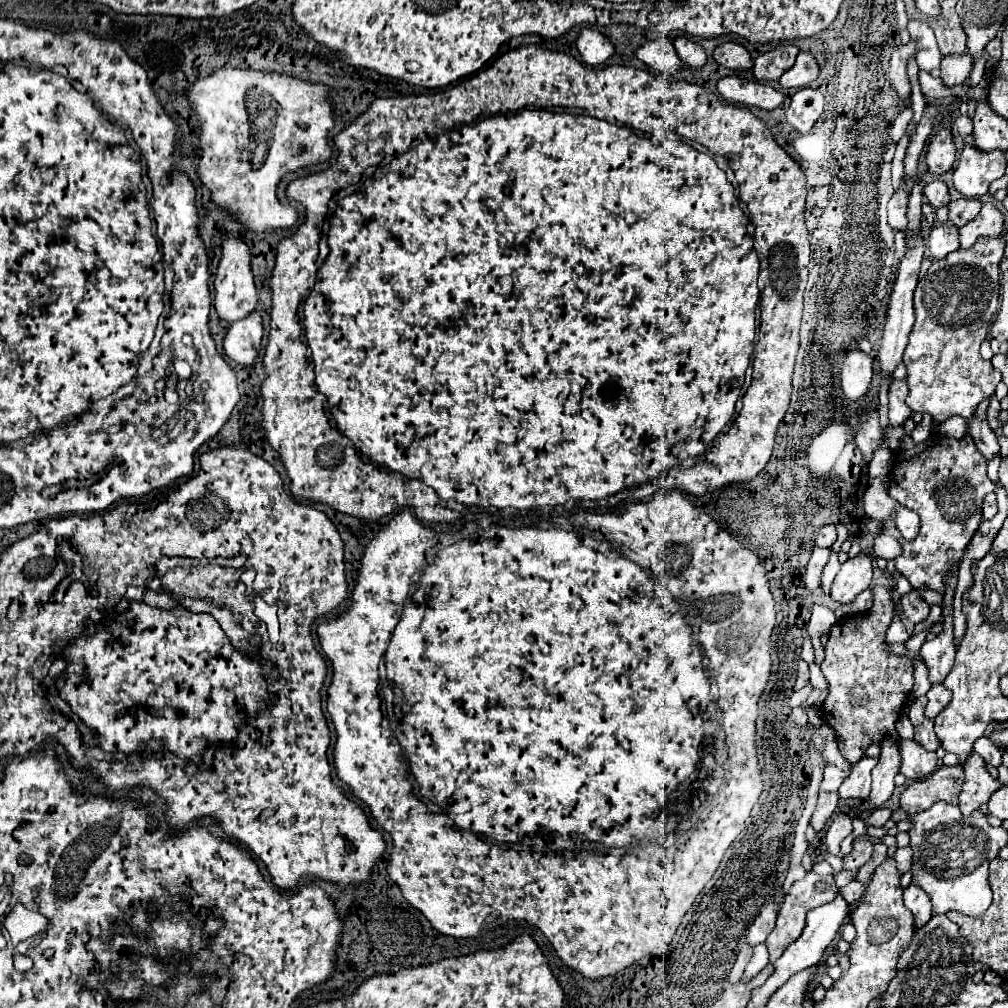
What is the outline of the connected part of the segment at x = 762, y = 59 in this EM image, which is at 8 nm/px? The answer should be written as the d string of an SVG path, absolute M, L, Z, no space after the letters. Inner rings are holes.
M776 46L770 52L760 54L754 60L754 76L758 80L778 80L786 68L790 68L794 64L794 58L800 50L796 46Z

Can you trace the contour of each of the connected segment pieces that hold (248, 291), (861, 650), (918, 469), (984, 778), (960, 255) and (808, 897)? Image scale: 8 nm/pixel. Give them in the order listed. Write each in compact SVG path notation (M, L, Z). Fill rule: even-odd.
M232 232L222 234L220 246L222 246L222 258L220 258L220 264L216 270L216 280L214 280L214 288L216 288L214 308L220 318L224 318L226 322L234 322L234 320L240 320L246 314L250 314L258 302L258 290L254 286L254 274L252 274L252 266L250 266L252 254L250 254L248 244L244 244L244 240L234 236Z
M874 586L872 594L874 604L868 612L848 616L832 626L822 662L830 692L820 712L824 722L834 728L842 756L852 764L862 758L870 744L880 744L882 736L898 736L894 724L914 684L912 664L902 656L888 654L886 628L894 616L892 596L884 586Z
M888 426L886 430L886 440L893 454L899 451L897 462L900 468L892 468L890 472L890 496L896 498L900 504L904 504L906 508L914 510L920 516L920 532L914 540L902 540L898 538L898 542L902 544L902 554L900 558L896 558L896 570L900 574L904 574L908 578L908 582L914 588L920 586L928 586L936 592L944 592L944 584L942 584L942 576L946 574L946 570L950 568L950 560L948 560L948 550L954 548L956 556L962 556L962 552L966 550L966 546L970 544L970 538L974 536L974 532L980 526L980 518L982 518L982 500L988 492L994 490L992 480L986 476L986 458L978 452L974 440L970 436L964 436L962 440L956 438L948 438L948 436L932 436L928 442L914 443L909 434L906 434L904 427L898 426L892 428Z
M976 752L970 754L970 760L966 760L962 768L964 768L964 786L960 792L958 808L962 810L964 816L968 816L970 812L978 810L982 804L988 802L992 792L1000 788L1000 782L988 774L984 758L978 756Z
M980 236L972 248L950 252L944 260L932 262L926 276L918 280L914 292L914 310L916 324L910 332L908 346L904 350L904 364L908 368L908 388L910 394L906 404L914 412L928 412L936 424L942 424L950 416L970 418L976 412L976 406L990 398L1002 380L998 370L980 356L980 344L988 336L990 320L994 320L994 312L998 312L998 268L1004 256L1004 240L994 240L990 236Z
M808 872L802 880L796 880L778 912L778 918L776 918L776 926L774 930L770 932L770 936L766 938L766 946L770 950L770 962L776 962L782 952L788 948L790 942L794 942L800 934L802 934L802 928L806 924L806 912L816 908L816 906L822 906L822 904L828 904L834 900L834 896L838 894L838 888L834 884L832 877L820 876L814 872Z

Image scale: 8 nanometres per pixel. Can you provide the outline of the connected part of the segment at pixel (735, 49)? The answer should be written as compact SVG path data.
M724 42L714 50L714 60L730 70L750 70L752 58L748 50L738 42Z

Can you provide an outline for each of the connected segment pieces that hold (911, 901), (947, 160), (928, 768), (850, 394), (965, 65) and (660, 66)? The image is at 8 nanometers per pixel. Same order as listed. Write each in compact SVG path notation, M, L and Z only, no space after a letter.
M910 884L910 886L904 890L904 904L906 904L906 908L914 914L914 924L916 924L916 928L922 928L922 924L926 924L926 922L932 918L932 914L930 914L932 904L930 904L928 894L926 894L922 888Z
M940 130L928 144L928 152L926 152L926 164L928 170L934 174L944 174L948 172L956 162L956 146L952 140L952 132Z
M902 740L900 742L900 752L902 752L900 772L910 780L918 780L922 776L928 776L938 766L936 752L928 752L916 740Z
M852 350L840 372L840 384L848 400L860 400L872 384L874 366L872 358L860 350Z
M968 54L946 56L940 64L940 70L942 70L940 78L942 78L944 86L952 88L952 86L958 86L964 80L968 80L968 76L972 72L972 66L974 66L974 60Z
M672 38L648 40L640 48L636 48L634 54L648 68L654 68L660 74L674 74L682 64L678 60L678 54L676 54L674 46L672 46Z

